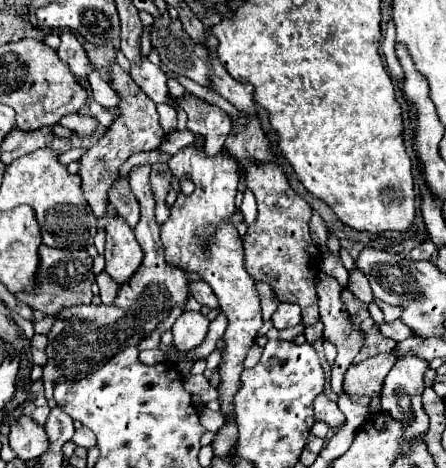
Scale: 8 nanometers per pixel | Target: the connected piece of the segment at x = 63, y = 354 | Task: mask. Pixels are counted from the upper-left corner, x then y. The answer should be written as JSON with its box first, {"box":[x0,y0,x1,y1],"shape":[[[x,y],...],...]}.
{"box":[42,165,188,391],"shape":[[[138,165],[128,175],[132,193],[140,203],[140,221],[134,227],[136,239],[144,251],[142,265],[138,273],[120,285],[120,293],[116,297],[116,305],[74,305],[70,309],[60,309],[56,321],[48,333],[48,347],[44,349],[48,355],[46,365],[42,367],[42,381],[46,391],[52,391],[54,385],[62,383],[62,379],[74,379],[82,371],[100,369],[110,357],[118,355],[122,349],[130,345],[138,345],[146,335],[150,335],[156,325],[168,317],[170,309],[184,301],[184,281],[188,281],[182,269],[170,267],[164,261],[164,249],[160,243],[160,227],[154,217],[154,195],[150,187],[150,165]]]}

